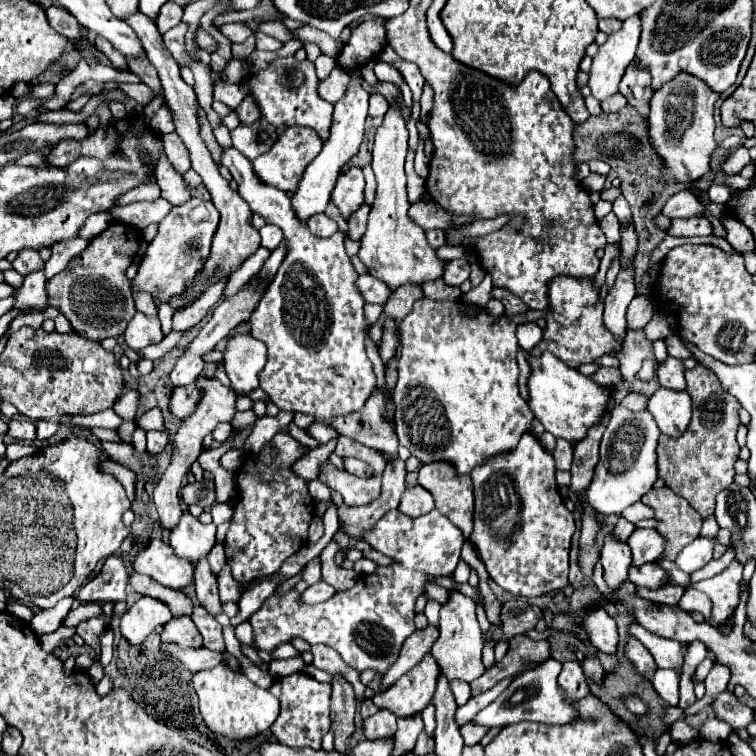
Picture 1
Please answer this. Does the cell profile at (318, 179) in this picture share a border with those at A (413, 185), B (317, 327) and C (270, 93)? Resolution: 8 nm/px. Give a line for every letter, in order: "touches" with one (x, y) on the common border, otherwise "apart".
A: apart
B: touches (295, 212)
C: touches (331, 123)

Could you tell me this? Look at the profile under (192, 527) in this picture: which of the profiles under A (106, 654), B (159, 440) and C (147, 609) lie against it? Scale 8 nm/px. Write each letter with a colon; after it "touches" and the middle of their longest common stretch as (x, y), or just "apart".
A: apart
B: apart
C: apart

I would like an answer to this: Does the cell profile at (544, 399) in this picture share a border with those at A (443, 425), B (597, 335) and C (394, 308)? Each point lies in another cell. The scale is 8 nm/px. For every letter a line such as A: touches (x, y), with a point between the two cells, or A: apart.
A: touches (530, 409)
B: touches (556, 356)
C: apart

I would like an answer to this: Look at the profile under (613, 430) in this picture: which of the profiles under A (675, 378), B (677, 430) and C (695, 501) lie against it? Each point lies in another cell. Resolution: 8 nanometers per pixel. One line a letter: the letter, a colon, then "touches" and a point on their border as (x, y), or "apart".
A: apart
B: touches (655, 420)
C: touches (656, 455)

